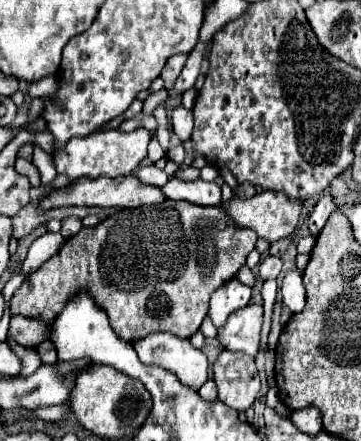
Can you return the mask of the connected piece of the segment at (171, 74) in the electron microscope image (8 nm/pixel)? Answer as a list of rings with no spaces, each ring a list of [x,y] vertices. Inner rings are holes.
[[[174,55],[174,57],[170,57],[170,61],[164,65],[160,77],[164,79],[164,87],[166,87],[166,89],[172,89],[172,87],[174,87],[174,81],[178,79],[184,63],[186,63],[186,55]]]

